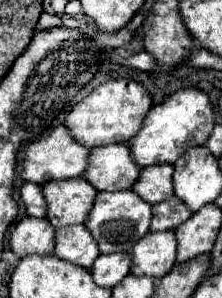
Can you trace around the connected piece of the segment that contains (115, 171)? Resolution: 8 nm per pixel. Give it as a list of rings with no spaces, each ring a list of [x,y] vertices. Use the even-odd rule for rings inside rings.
[[[126,142],[110,144],[90,150],[88,166],[82,174],[96,190],[116,192],[130,190],[134,180],[138,180],[140,168],[132,162]]]

